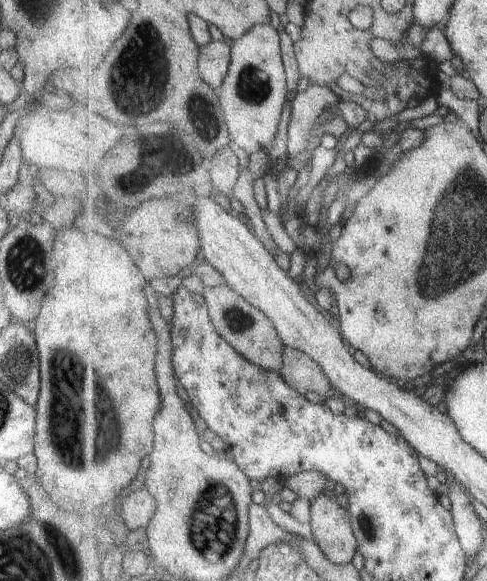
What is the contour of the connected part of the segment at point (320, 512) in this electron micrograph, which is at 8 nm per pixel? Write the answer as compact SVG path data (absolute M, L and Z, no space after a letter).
M325 492L312 503L311 529L323 553L336 564L353 561L358 538L351 525L350 513L345 511L331 494Z

